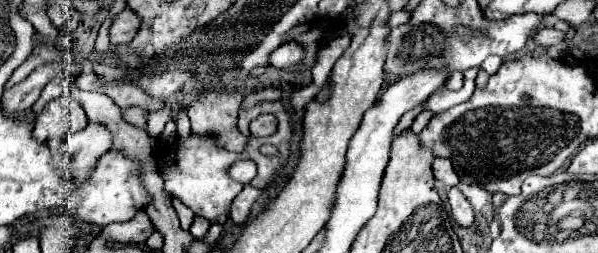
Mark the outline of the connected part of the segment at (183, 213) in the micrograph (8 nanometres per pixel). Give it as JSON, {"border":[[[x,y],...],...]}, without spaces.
{"border":[[[171,198],[171,204],[173,204],[173,208],[175,208],[175,212],[177,212],[179,220],[181,220],[181,228],[183,228],[183,230],[189,230],[195,214],[193,214],[179,198]]]}

